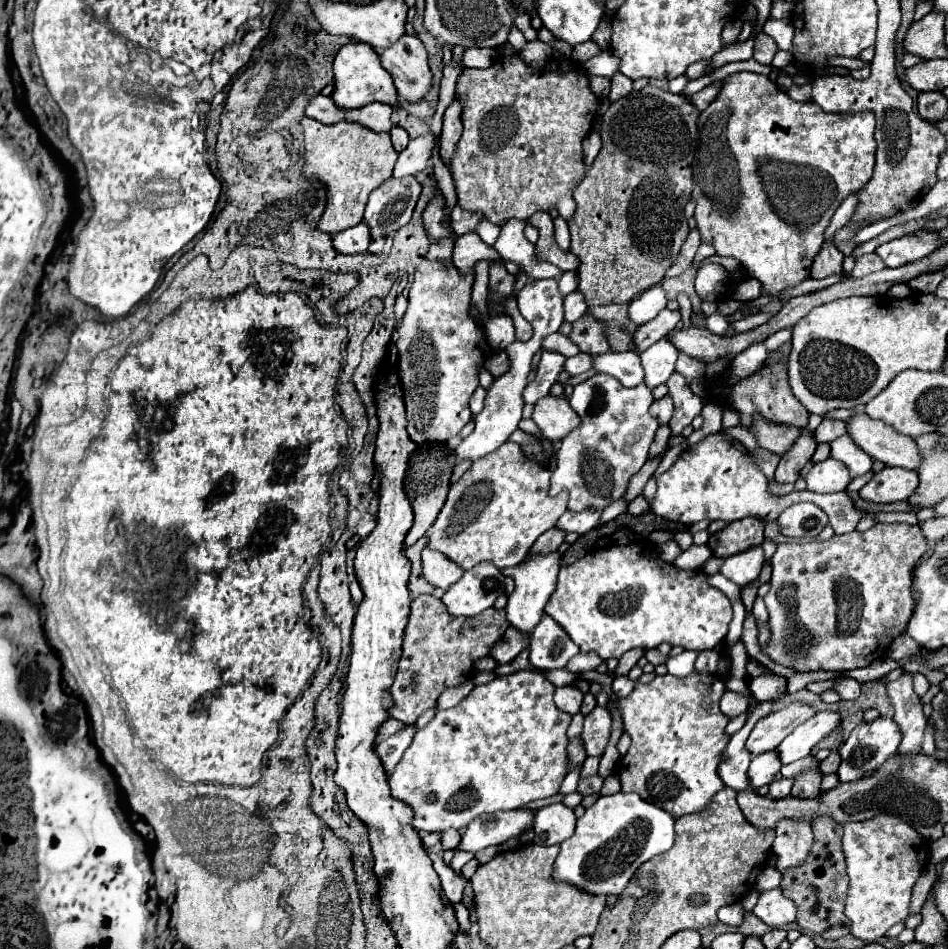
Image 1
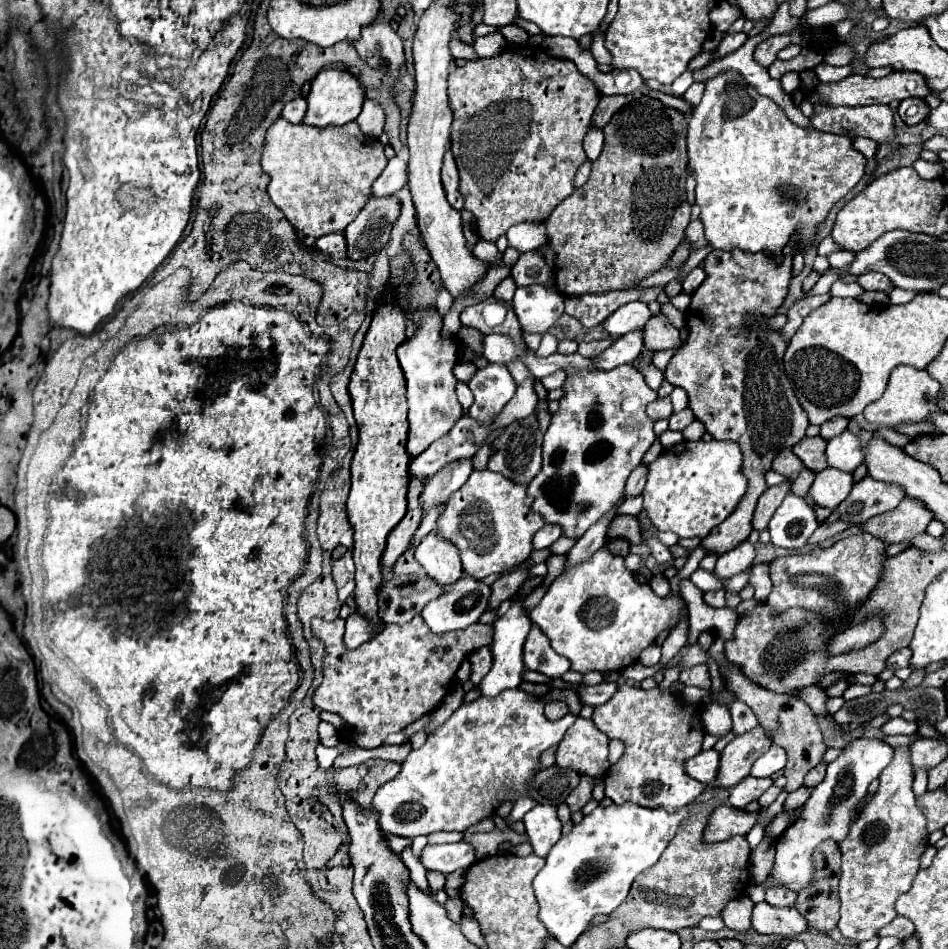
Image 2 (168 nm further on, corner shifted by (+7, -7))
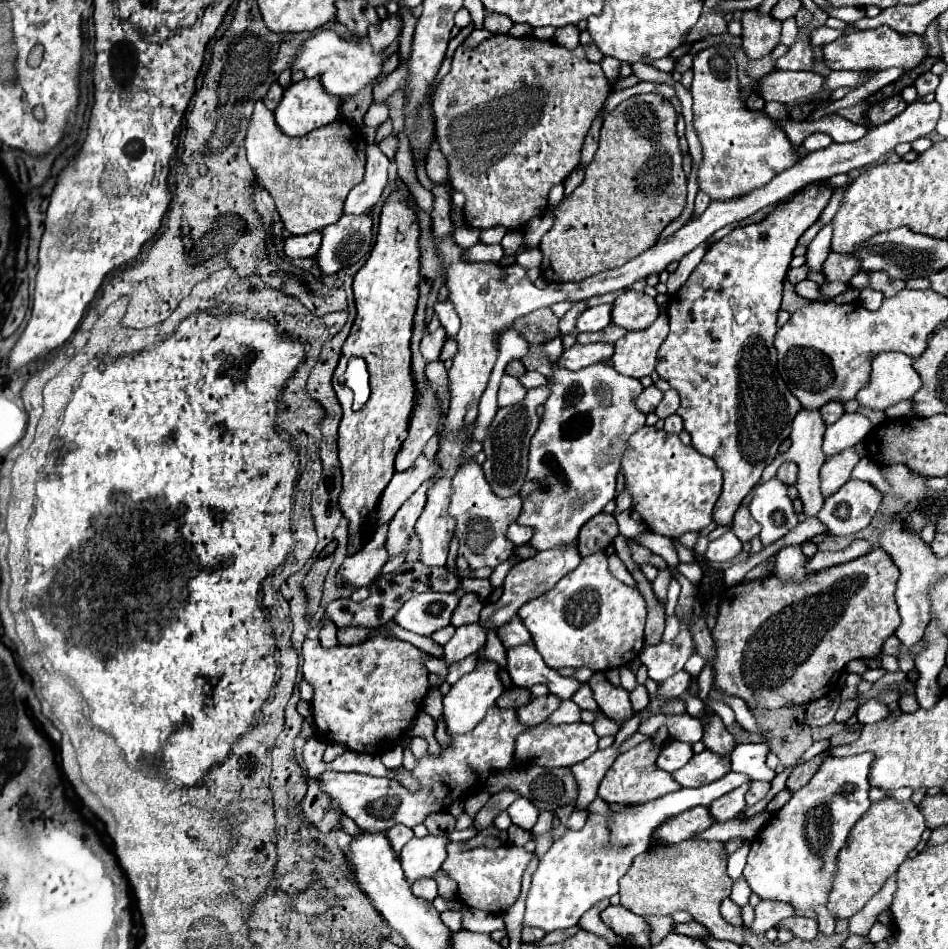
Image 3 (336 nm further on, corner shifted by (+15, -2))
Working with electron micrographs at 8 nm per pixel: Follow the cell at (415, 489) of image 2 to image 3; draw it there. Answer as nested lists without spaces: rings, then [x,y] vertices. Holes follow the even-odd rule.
[[[382,523],[372,533],[370,541],[364,543],[364,549],[356,553],[356,557],[346,557],[338,573],[344,583],[352,587],[366,587],[382,571],[384,563],[388,561],[388,551],[384,543],[386,533],[388,533],[388,523]]]

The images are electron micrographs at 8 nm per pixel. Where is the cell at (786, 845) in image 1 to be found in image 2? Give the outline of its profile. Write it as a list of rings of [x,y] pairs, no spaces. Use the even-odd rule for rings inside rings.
[[[768,888],[766,890],[766,902],[776,906],[776,908],[784,908],[784,906],[794,906],[796,902],[796,894],[786,890],[786,888]]]

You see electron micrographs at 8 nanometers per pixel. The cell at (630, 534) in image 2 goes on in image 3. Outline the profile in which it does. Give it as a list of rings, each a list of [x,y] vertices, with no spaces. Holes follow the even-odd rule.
[[[598,513],[584,525],[578,537],[578,551],[582,557],[588,557],[592,553],[598,553],[606,549],[618,535],[618,523],[614,515],[608,513]]]

